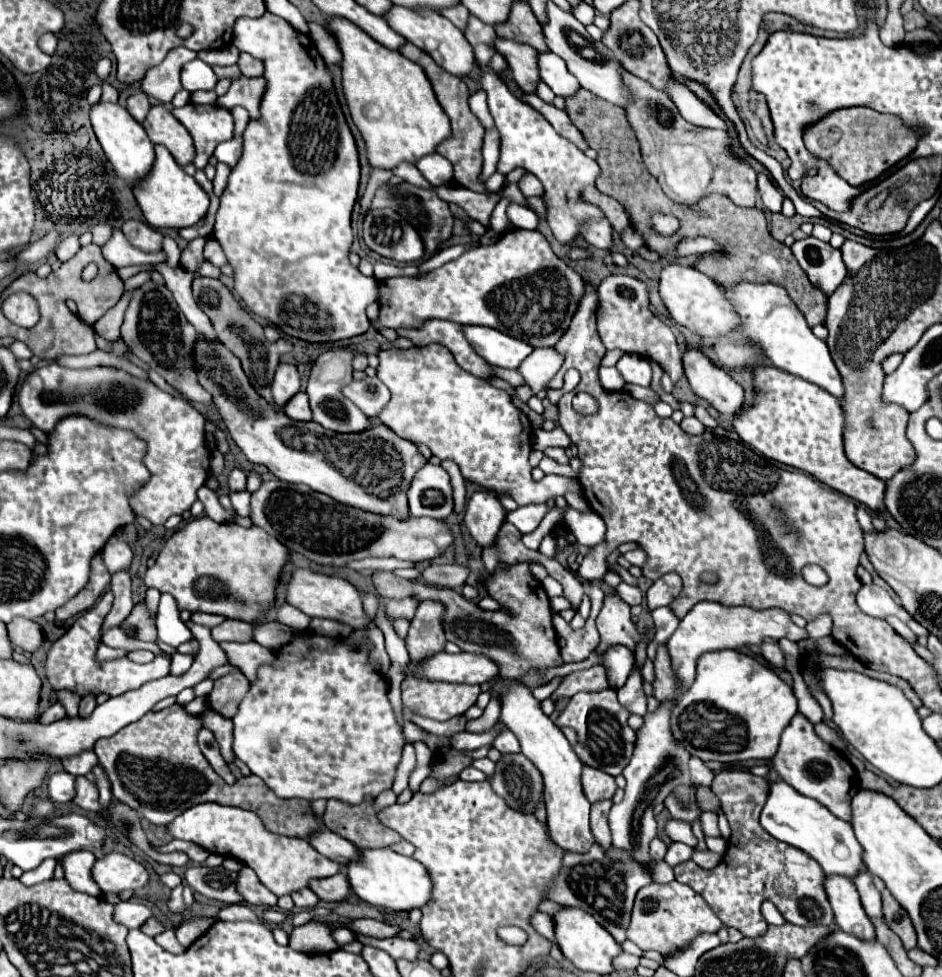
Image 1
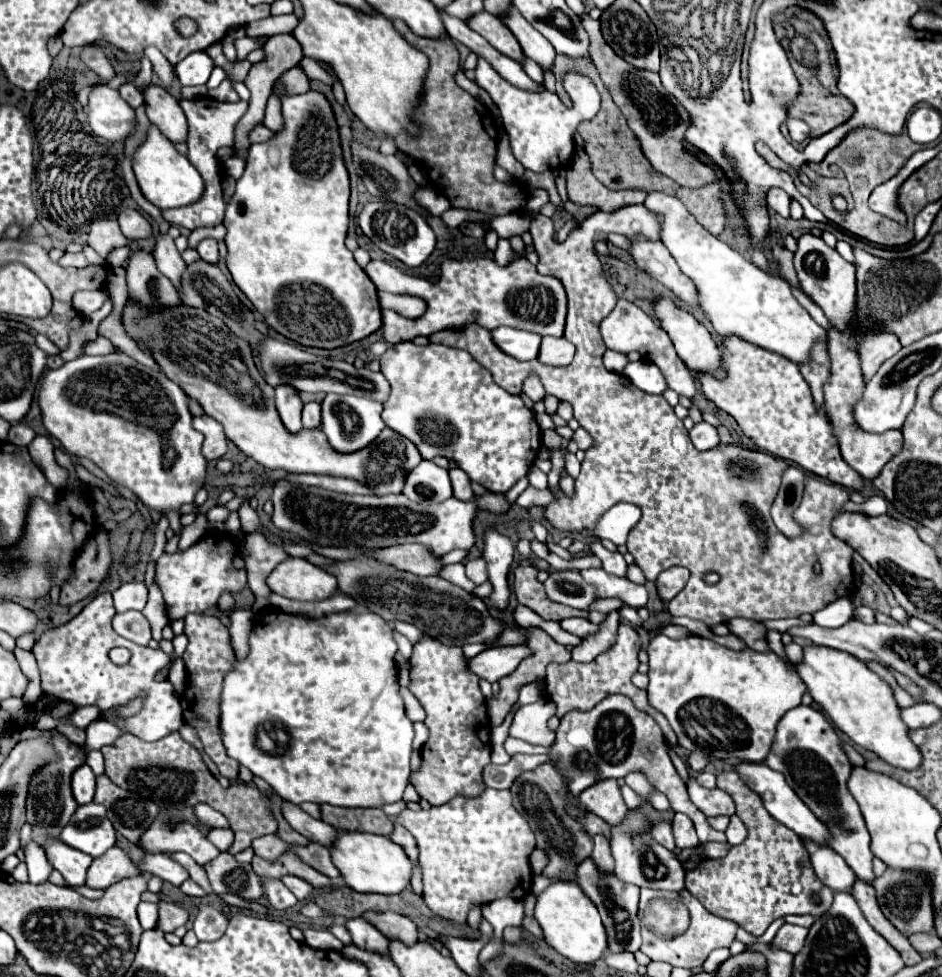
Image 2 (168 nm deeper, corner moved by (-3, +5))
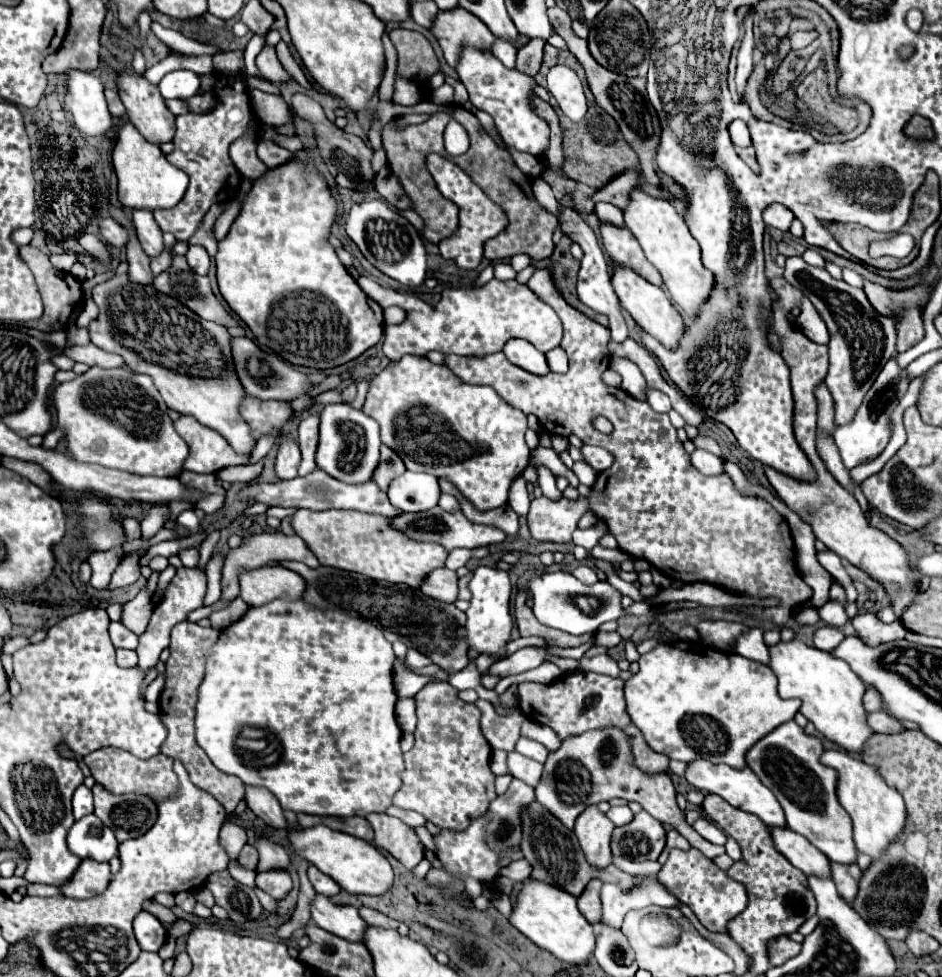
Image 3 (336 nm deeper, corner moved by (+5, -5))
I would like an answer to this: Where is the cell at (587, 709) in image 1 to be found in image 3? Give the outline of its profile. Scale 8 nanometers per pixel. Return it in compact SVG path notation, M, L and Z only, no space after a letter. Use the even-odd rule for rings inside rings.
M602 727L584 731L580 735L572 735L562 741L560 749L552 751L544 763L542 777L536 785L536 799L542 803L550 813L554 813L566 827L574 827L574 819L586 809L588 805L610 801L612 797L624 797L628 801L638 801L654 819L660 823L672 825L688 843L702 851L708 859L724 853L724 847L712 845L710 841L702 839L692 825L688 825L684 811L676 805L676 791L672 777L662 773L646 773L636 767L630 737L618 727Z

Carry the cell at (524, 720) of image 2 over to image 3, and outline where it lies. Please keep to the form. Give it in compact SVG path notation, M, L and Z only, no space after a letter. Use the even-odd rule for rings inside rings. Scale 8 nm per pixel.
M524 735L516 741L516 751L530 757L530 759L534 759L534 761L540 761L540 763L544 763L546 757L548 757L548 749L542 747L542 743L538 743L530 737L524 737Z

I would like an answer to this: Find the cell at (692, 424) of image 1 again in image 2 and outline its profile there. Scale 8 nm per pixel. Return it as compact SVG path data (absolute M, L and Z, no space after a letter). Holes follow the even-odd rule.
M702 421L702 423L698 423L698 425L692 427L690 439L692 439L692 443L694 443L694 447L696 447L698 451L714 449L714 447L718 447L718 443L720 443L718 431L716 431L712 425L708 425L706 421Z

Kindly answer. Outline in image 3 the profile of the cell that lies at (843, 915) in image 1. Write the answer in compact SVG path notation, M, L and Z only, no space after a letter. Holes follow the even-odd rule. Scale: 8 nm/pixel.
M784 827L782 831L774 831L770 829L772 839L776 849L800 871L820 877L820 879L830 879L830 859L826 859L826 855L822 855L806 837L790 831L788 827Z

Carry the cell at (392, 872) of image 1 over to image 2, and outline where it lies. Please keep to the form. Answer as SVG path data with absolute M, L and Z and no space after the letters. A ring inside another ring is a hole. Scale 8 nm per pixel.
M338 829L330 855L332 855L332 863L340 869L344 881L358 893L396 895L396 893L402 893L402 889L410 885L412 861L406 857L404 849L400 849L396 843L392 843L384 835L344 833L342 829Z

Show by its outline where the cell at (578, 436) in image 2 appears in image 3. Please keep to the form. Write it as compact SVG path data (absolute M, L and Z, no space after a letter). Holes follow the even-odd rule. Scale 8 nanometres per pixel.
M582 445L582 455L584 455L584 461L592 467L592 469L596 469L596 471L604 471L606 467L610 467L610 463L612 463L612 455L606 451L606 449L602 449L602 447L594 447L594 445Z

